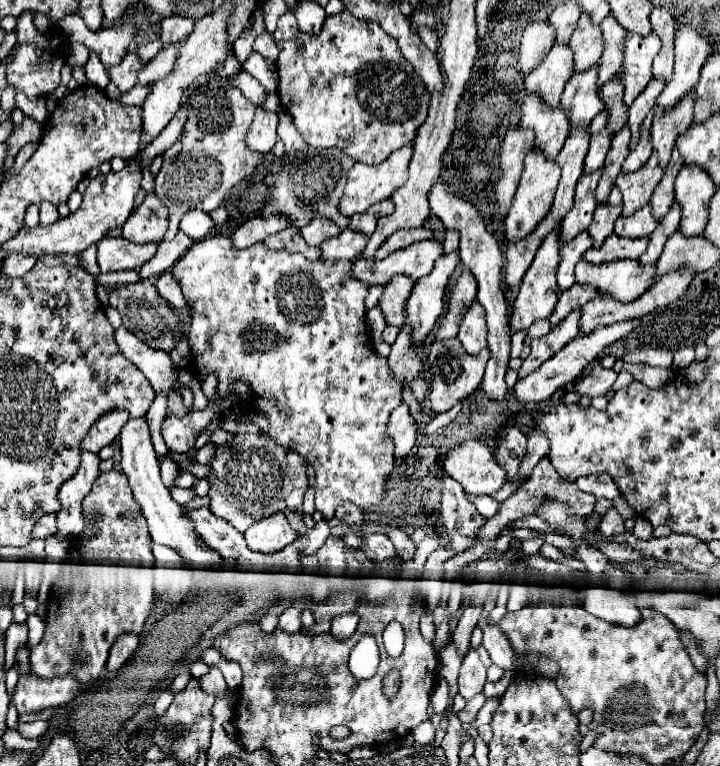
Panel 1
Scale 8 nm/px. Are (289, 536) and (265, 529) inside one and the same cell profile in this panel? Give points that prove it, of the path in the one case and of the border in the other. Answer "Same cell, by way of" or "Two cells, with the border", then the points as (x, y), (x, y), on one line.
Same cell, by way of (288, 537)

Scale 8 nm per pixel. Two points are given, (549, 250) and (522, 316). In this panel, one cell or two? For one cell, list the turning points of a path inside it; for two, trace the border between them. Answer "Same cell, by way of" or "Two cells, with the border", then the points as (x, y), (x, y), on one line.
Same cell, by way of (530, 308)

